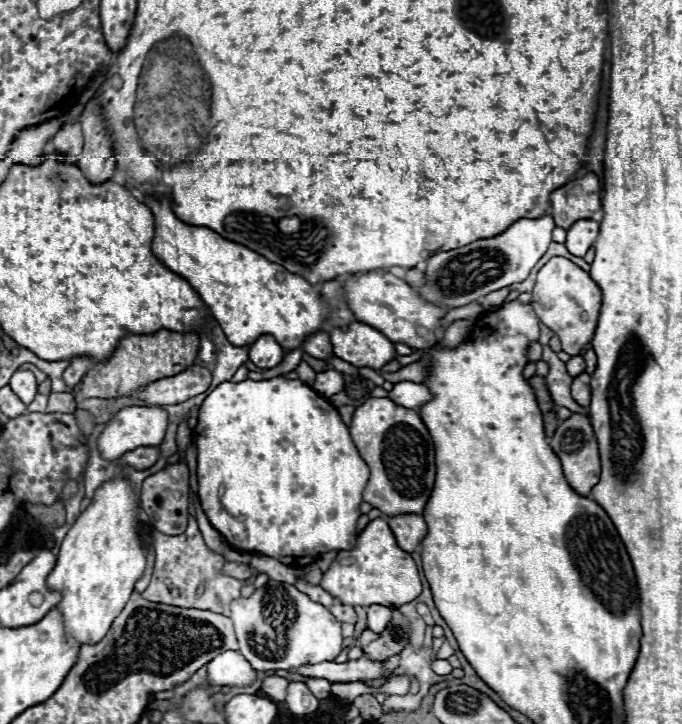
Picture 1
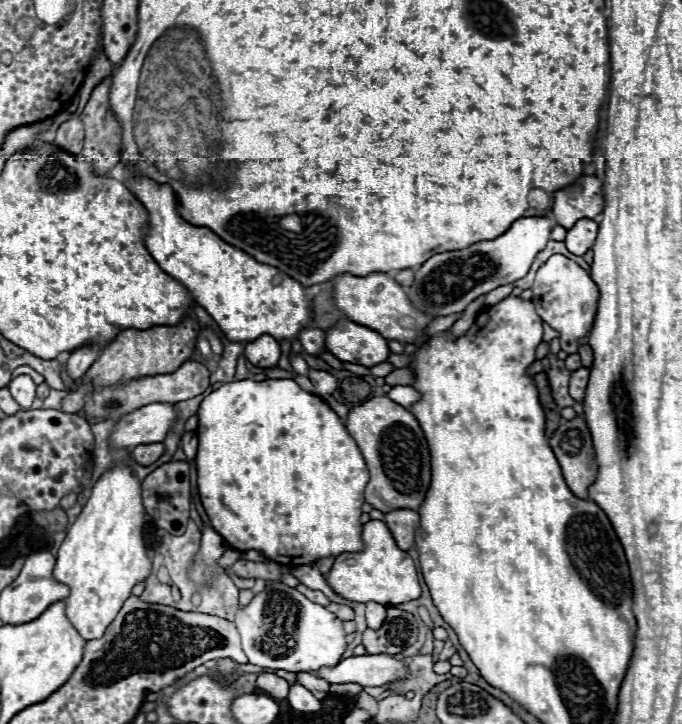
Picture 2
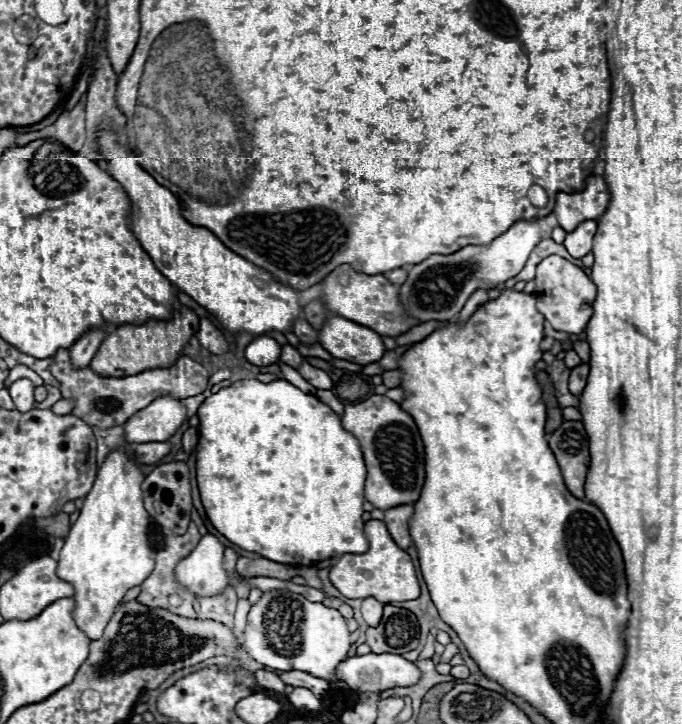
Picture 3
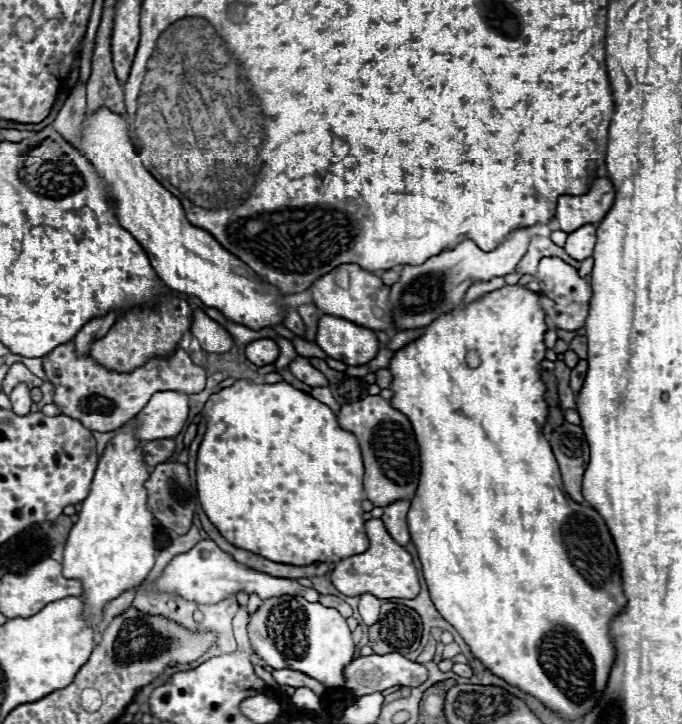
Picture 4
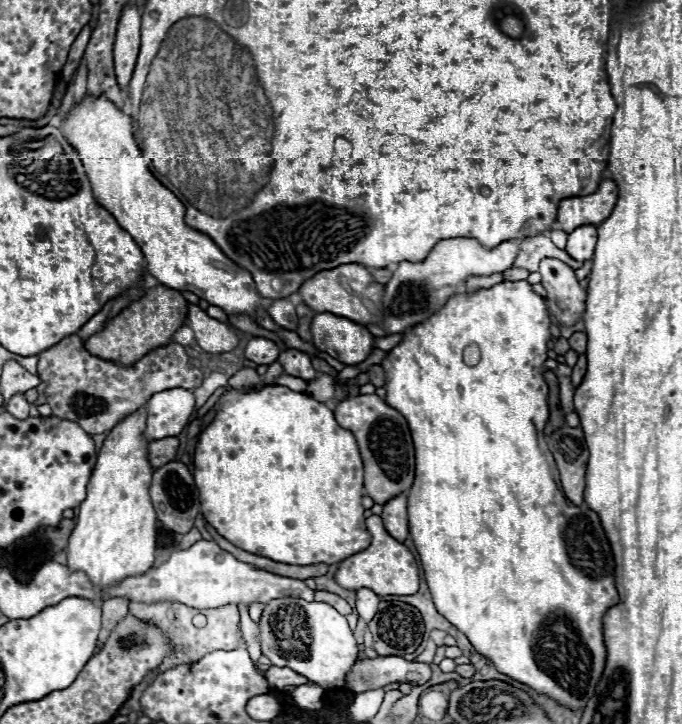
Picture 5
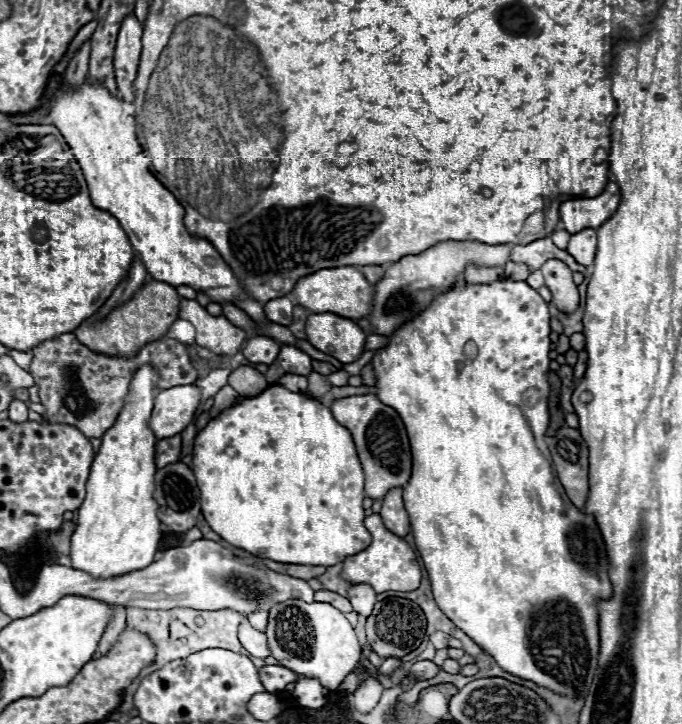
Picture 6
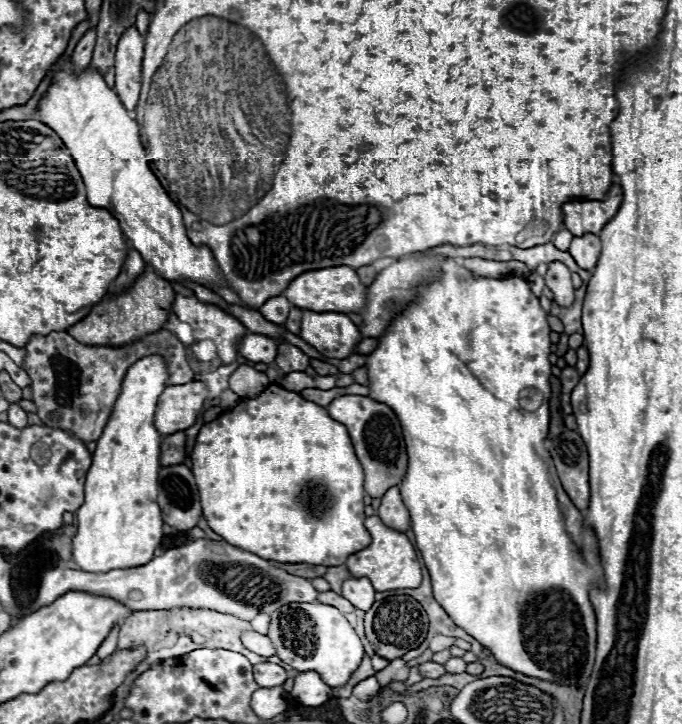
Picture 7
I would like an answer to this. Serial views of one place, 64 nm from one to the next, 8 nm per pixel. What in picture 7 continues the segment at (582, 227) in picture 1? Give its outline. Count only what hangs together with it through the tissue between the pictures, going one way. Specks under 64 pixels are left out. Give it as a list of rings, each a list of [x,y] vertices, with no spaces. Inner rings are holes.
[[[586,234],[586,236],[580,236],[580,238],[574,238],[572,244],[570,244],[570,254],[572,258],[576,260],[576,264],[584,270],[590,270],[598,264],[598,258],[600,258],[600,238],[594,236],[594,234]]]

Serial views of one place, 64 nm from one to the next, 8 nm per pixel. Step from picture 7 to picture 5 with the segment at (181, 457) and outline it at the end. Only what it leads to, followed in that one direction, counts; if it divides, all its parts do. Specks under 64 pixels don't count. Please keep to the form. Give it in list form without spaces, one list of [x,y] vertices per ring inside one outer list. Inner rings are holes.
[[[176,436],[150,442],[150,462],[152,462],[152,466],[160,468],[160,466],[172,462],[174,456],[176,456],[176,450],[178,450],[178,438]]]

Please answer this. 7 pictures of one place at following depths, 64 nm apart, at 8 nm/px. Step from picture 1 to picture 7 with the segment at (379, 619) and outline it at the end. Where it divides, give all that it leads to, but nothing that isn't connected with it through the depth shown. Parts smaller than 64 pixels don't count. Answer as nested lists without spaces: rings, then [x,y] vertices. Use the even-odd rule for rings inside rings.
[[[350,576],[350,578],[346,578],[342,582],[342,596],[346,600],[350,600],[360,610],[368,610],[372,606],[374,592],[376,590],[368,582],[368,578],[354,578],[354,576]]]

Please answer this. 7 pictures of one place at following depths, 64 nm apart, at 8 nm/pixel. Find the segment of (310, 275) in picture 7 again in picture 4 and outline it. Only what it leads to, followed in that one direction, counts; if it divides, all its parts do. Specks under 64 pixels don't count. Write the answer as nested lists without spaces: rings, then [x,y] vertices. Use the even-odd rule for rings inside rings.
[[[342,264],[336,266],[332,272],[320,276],[312,282],[308,288],[312,294],[312,304],[322,310],[324,314],[332,314],[338,318],[346,318],[350,322],[356,322],[360,326],[372,328],[372,330],[384,330],[392,332],[392,310],[388,306],[388,294],[390,286],[382,284],[382,280],[366,270],[362,270],[358,264]]]

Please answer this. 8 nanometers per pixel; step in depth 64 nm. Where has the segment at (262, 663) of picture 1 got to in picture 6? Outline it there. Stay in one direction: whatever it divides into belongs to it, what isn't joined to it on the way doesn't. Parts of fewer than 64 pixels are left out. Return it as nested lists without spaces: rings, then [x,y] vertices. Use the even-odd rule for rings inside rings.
[[[280,602],[268,612],[268,646],[272,656],[296,674],[320,678],[320,684],[328,690],[336,690],[344,678],[358,666],[362,646],[354,634],[354,628],[340,610],[326,602]]]

